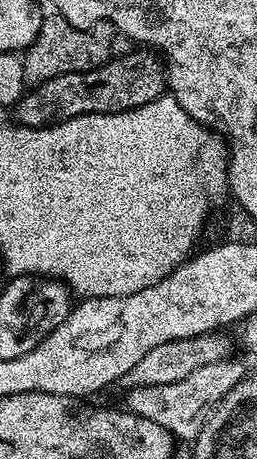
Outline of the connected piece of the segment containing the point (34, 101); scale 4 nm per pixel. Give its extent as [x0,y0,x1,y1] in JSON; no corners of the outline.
[16,49,166,128]

